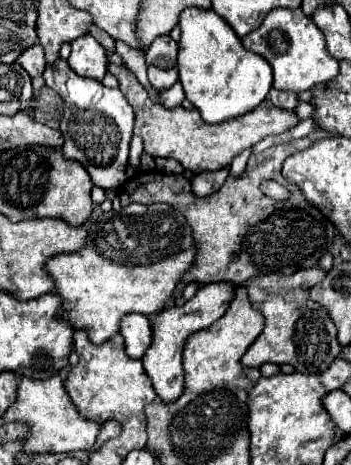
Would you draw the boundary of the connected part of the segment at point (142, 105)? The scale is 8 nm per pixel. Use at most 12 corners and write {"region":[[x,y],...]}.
{"region":[[108,65],[152,157],[218,171],[268,135],[298,125],[264,99],[208,125],[198,109],[164,109],[132,71]]}

